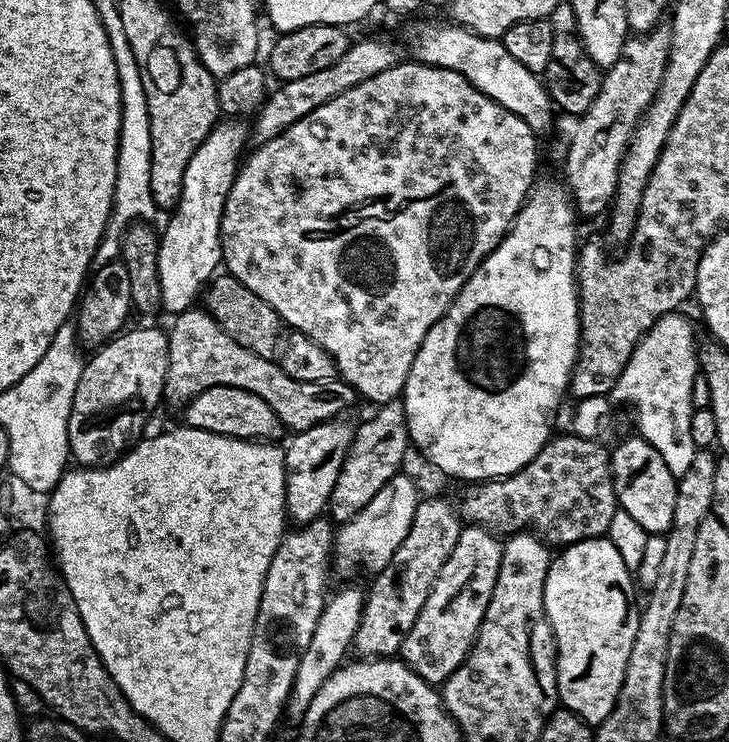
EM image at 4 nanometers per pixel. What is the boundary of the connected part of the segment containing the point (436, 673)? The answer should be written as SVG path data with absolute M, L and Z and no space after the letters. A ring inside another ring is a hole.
M475 526L461 527L458 542L450 550L450 558L446 558L446 566L442 566L426 598L426 606L422 606L414 626L410 626L410 634L406 634L398 653L399 659L427 684L443 685L467 658L486 614L490 594L494 594L501 562L502 544L493 533Z

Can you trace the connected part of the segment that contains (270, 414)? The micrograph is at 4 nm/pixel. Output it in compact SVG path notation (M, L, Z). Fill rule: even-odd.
M210 386L202 390L187 404L183 405L183 423L190 428L206 430L210 434L233 436L239 440L254 440L257 442L279 441L282 425L278 414L266 406L266 401L258 398L258 394L250 394L250 390L242 390L234 386Z

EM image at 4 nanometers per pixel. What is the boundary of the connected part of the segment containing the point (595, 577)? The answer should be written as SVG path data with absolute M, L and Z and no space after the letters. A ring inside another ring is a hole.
M596 536L593 540L583 540L577 544L569 544L561 552L564 552L561 556L559 554L553 555L552 565L546 574L546 586L544 587L544 614L548 618L548 623L552 626L552 635L556 645L556 695L559 703L567 711L580 717L585 724L599 726L614 710L622 686L622 678L626 674L626 662L630 658L630 646L634 646L634 634L638 634L641 609L638 607L638 600L636 604L637 585L634 583L633 573L629 572L626 562L622 562L622 557L614 547L614 542L610 542L604 536Z

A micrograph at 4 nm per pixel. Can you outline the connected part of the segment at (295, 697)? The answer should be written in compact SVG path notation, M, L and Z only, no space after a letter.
M344 588L341 592L333 591L327 597L322 614L318 618L318 626L314 626L314 635L310 637L310 646L306 646L306 654L298 662L298 674L292 683L292 693L288 695L287 715L293 716L296 722L304 719L310 702L314 702L314 694L322 690L322 686L345 663L348 648L353 647L358 630L358 622L364 609L365 589Z

